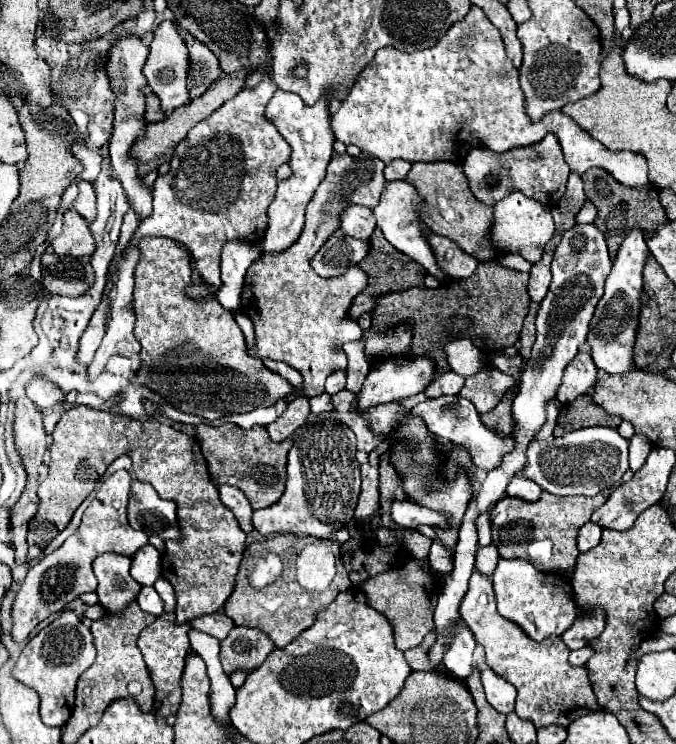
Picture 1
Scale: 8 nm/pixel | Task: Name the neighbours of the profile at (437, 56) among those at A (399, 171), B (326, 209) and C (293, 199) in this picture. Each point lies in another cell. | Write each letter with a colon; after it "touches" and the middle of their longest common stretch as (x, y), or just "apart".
A: touches (402, 159)
B: touches (375, 156)
C: touches (331, 128)

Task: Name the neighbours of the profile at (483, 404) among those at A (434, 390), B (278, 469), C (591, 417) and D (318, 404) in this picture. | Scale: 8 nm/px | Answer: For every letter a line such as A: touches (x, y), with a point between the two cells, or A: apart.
A: touches (462, 386)
B: apart
C: apart
D: apart

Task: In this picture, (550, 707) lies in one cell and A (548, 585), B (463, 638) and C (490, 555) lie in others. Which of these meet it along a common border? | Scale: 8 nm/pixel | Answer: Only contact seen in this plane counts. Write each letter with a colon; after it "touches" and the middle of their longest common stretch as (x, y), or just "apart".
A: touches (515, 622)
B: touches (470, 631)
C: touches (481, 573)

